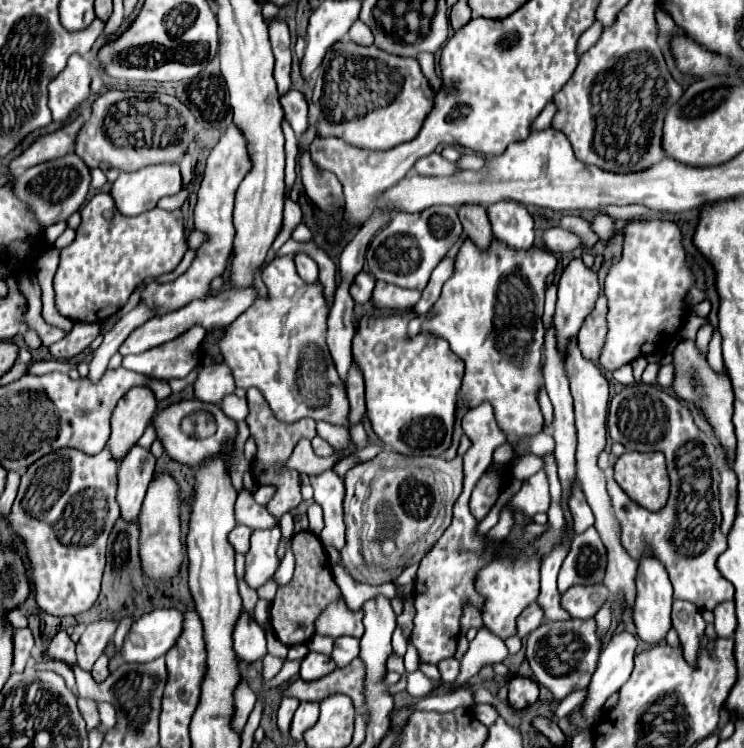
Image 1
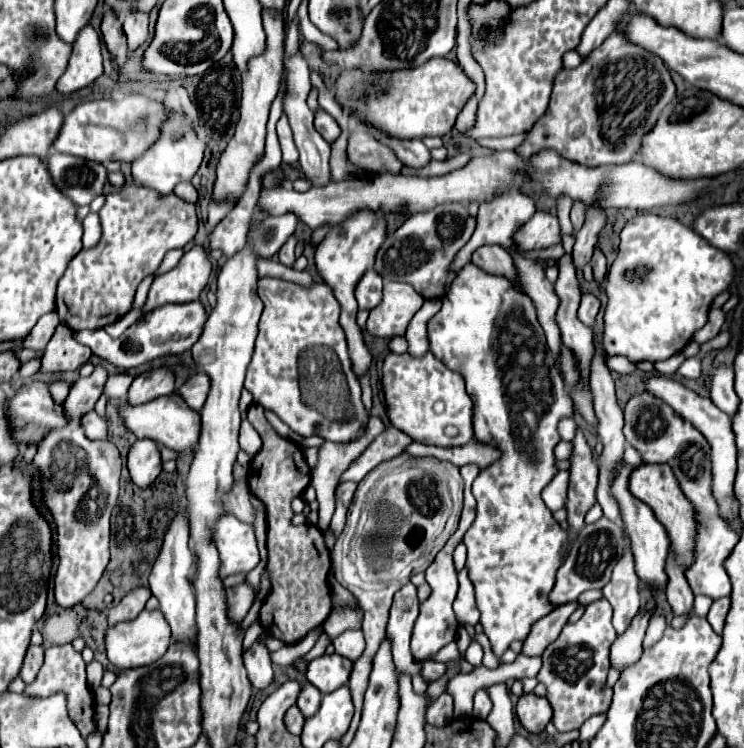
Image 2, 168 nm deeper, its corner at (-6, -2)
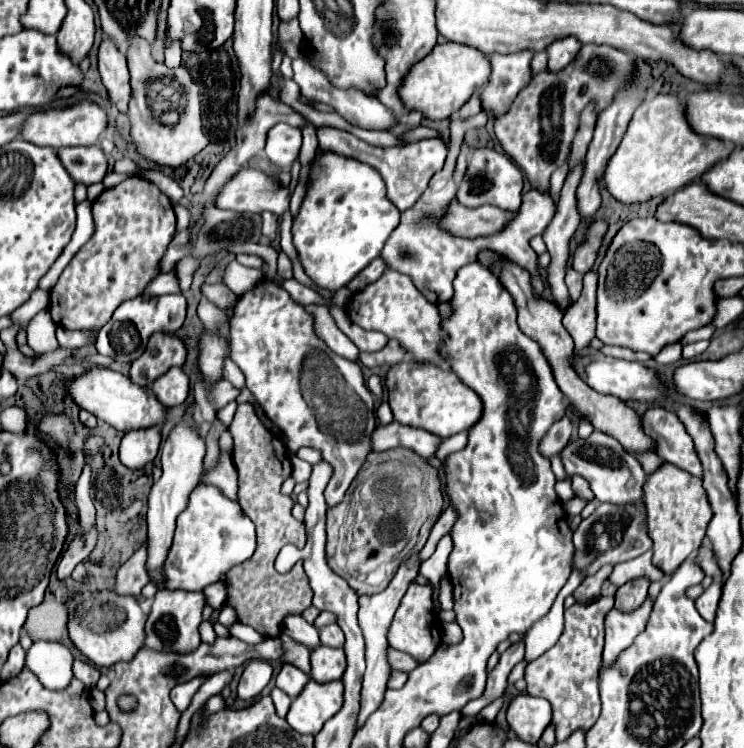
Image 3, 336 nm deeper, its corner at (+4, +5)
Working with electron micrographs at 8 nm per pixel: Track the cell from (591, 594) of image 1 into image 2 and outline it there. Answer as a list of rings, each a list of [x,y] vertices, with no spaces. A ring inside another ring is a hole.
[[[566,603],[566,605],[560,605],[558,609],[554,609],[554,613],[542,617],[542,621],[538,621],[530,635],[526,637],[524,641],[524,647],[522,647],[522,655],[528,655],[528,657],[534,657],[534,655],[542,655],[544,649],[556,641],[558,633],[562,631],[562,625],[566,625],[570,613],[578,607],[578,603]]]

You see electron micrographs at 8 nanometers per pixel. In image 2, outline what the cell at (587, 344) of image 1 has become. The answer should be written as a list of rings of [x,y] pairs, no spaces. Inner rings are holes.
[[[584,293],[582,295],[582,303],[578,309],[578,317],[584,325],[588,325],[590,329],[594,329],[594,317],[598,317],[598,309],[600,309],[600,301],[596,295],[592,293]]]

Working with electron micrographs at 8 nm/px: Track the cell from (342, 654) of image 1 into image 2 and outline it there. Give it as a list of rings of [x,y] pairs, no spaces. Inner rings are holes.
[[[344,631],[332,641],[332,645],[336,647],[338,655],[348,657],[350,661],[356,661],[364,653],[364,647],[366,647],[362,631]]]

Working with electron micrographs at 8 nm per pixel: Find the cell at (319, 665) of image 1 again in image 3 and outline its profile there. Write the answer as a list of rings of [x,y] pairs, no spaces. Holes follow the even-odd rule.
[[[318,646],[310,652],[310,662],[312,662],[310,678],[320,684],[340,680],[346,670],[346,658],[342,648]]]

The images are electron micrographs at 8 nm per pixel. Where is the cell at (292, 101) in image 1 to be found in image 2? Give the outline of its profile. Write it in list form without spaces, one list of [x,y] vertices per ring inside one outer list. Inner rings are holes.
[[[318,109],[316,111],[316,119],[314,119],[314,125],[318,129],[318,133],[328,141],[328,143],[334,143],[340,135],[340,125],[334,121],[334,117],[330,117],[326,111]]]

